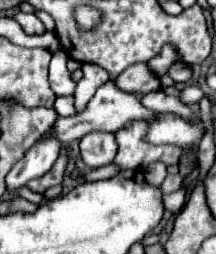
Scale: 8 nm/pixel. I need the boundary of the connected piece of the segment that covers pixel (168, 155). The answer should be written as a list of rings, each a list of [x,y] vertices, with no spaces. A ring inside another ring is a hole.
[[[133,121],[131,125],[115,133],[115,139],[119,143],[115,163],[123,171],[147,167],[149,163],[155,163],[155,161],[161,161],[165,165],[179,163],[183,149],[179,149],[177,145],[151,145],[149,141],[145,141],[145,137],[147,137],[145,121]]]

